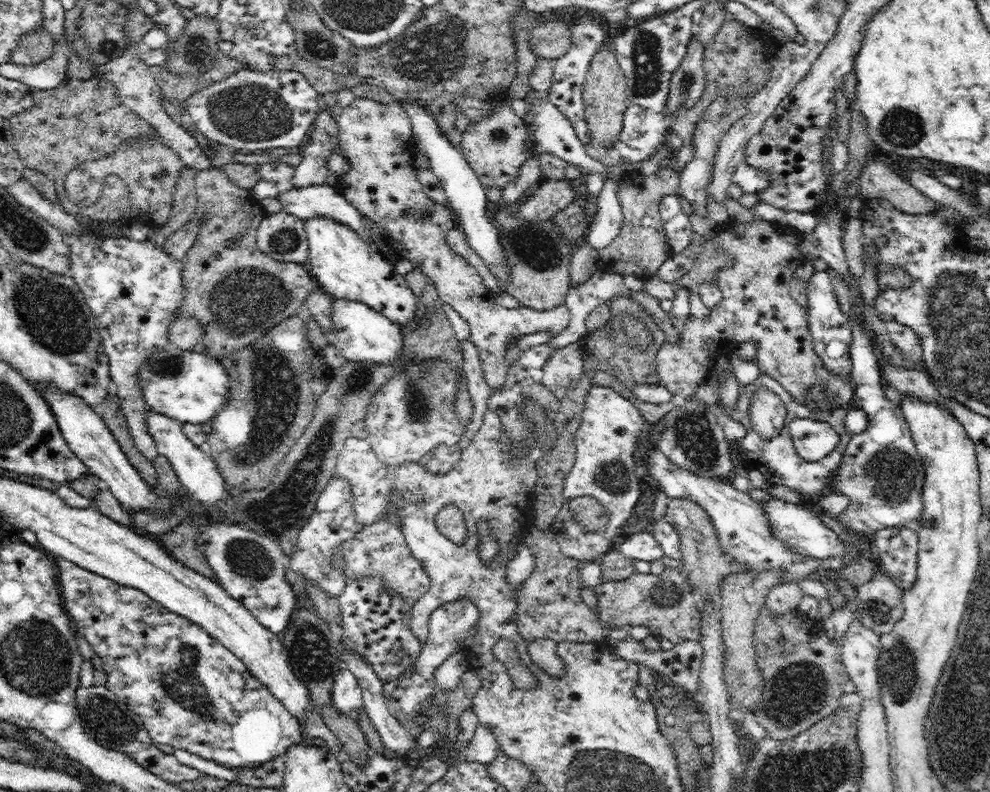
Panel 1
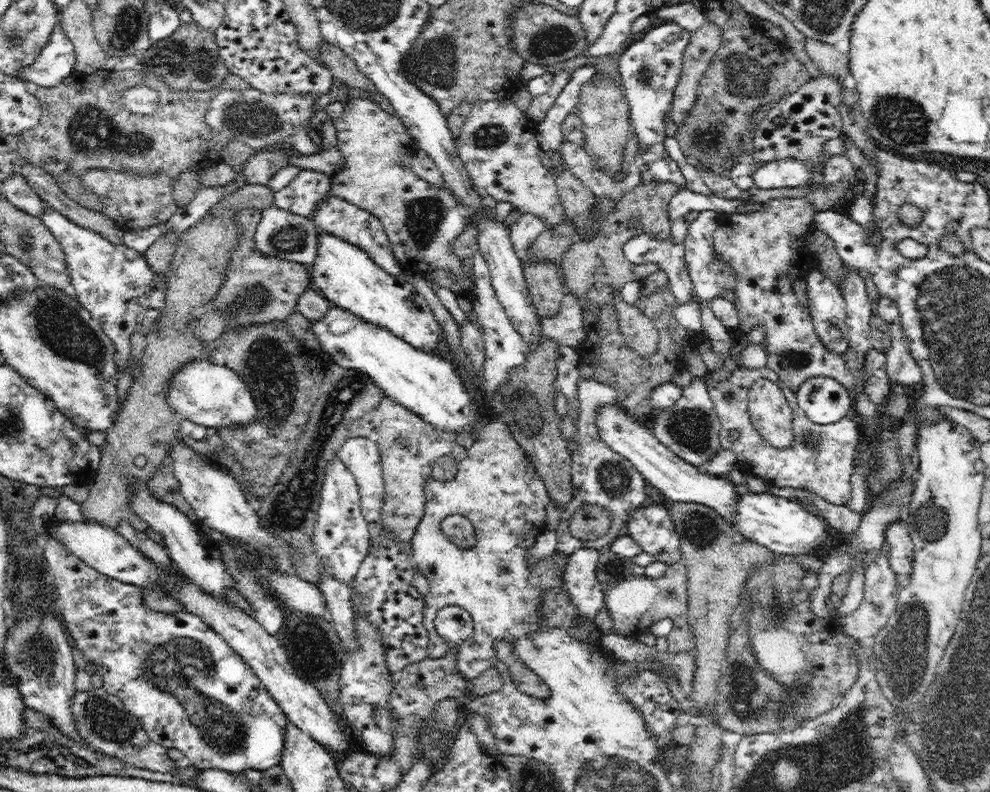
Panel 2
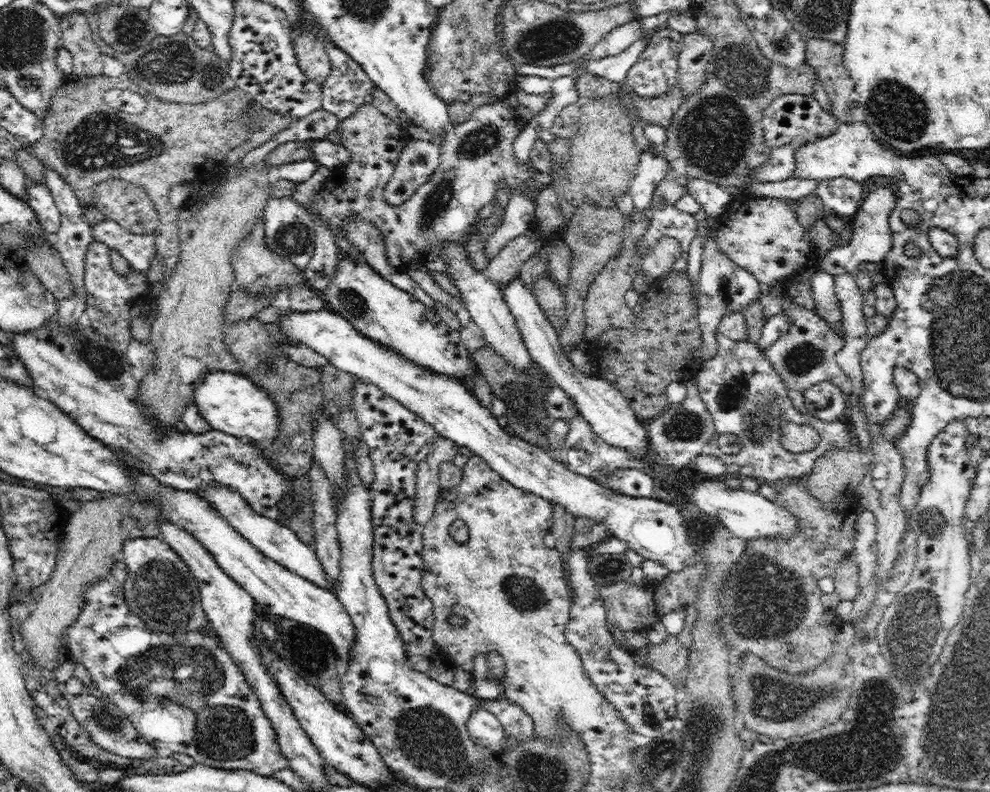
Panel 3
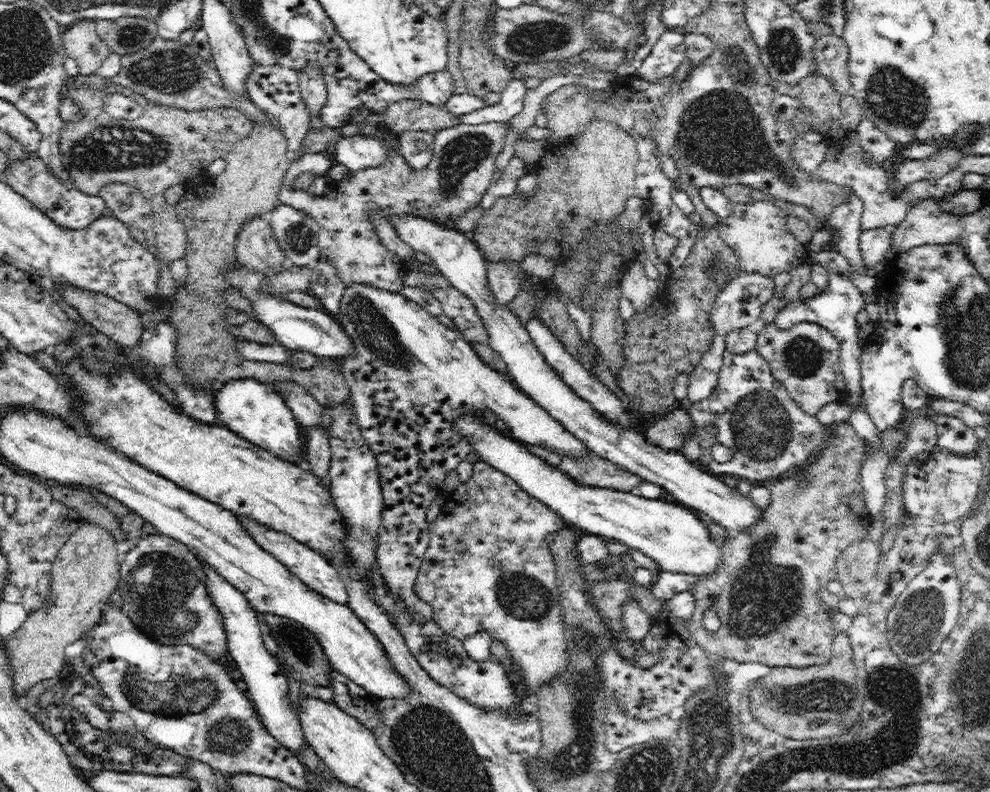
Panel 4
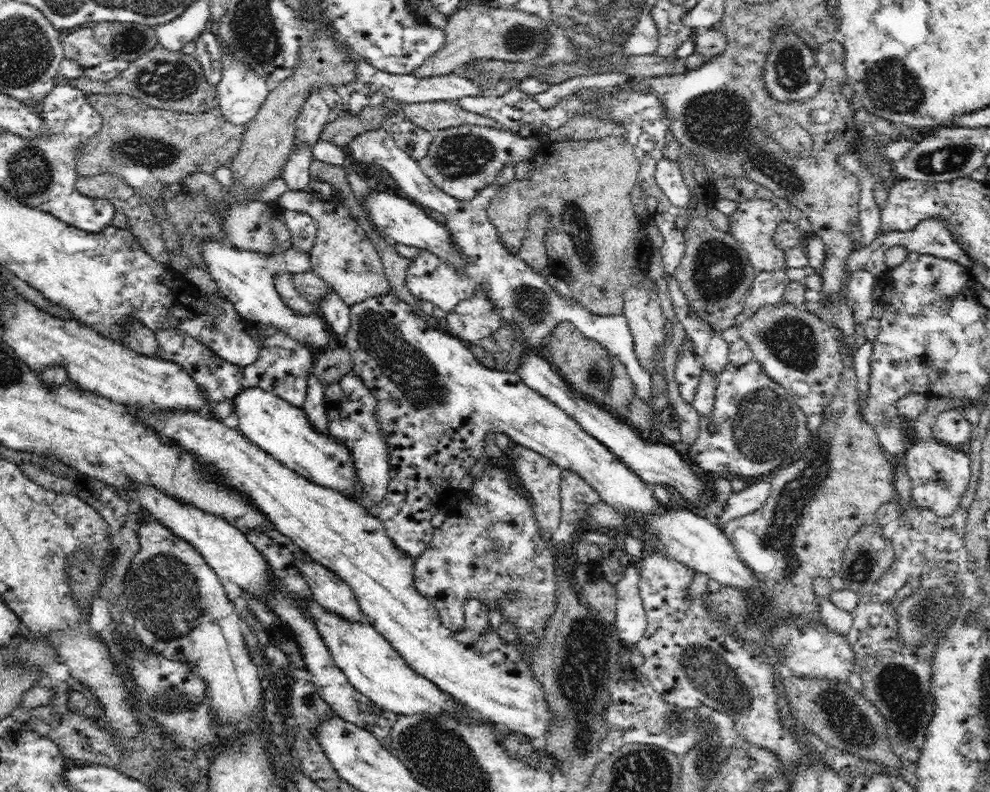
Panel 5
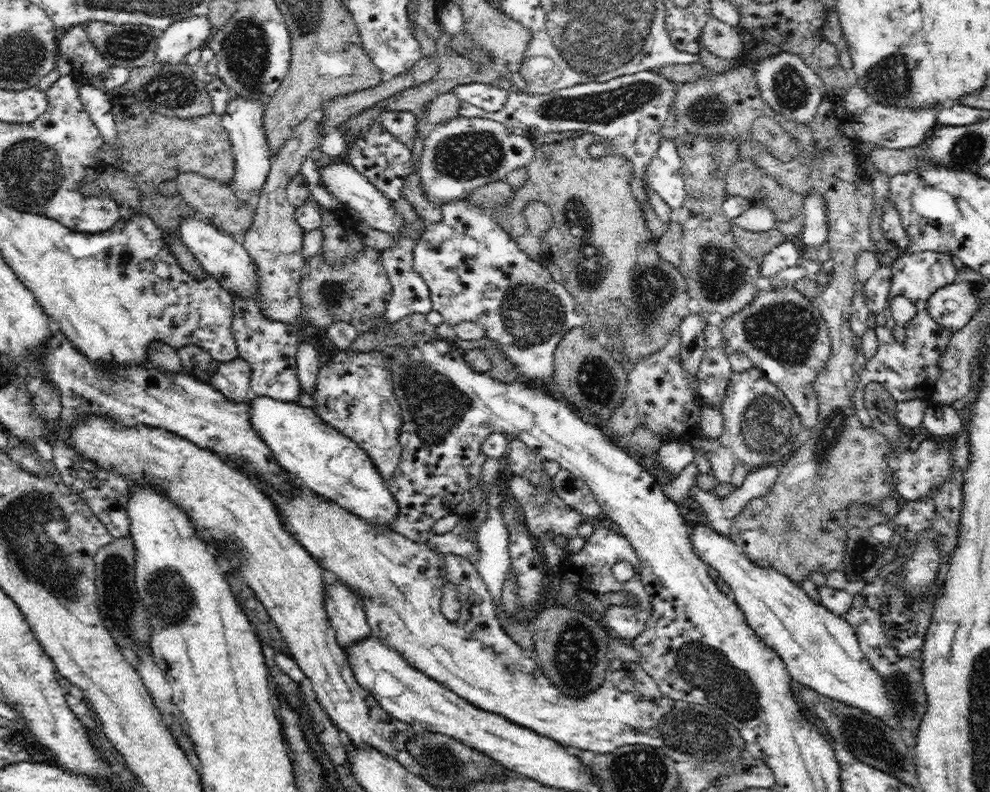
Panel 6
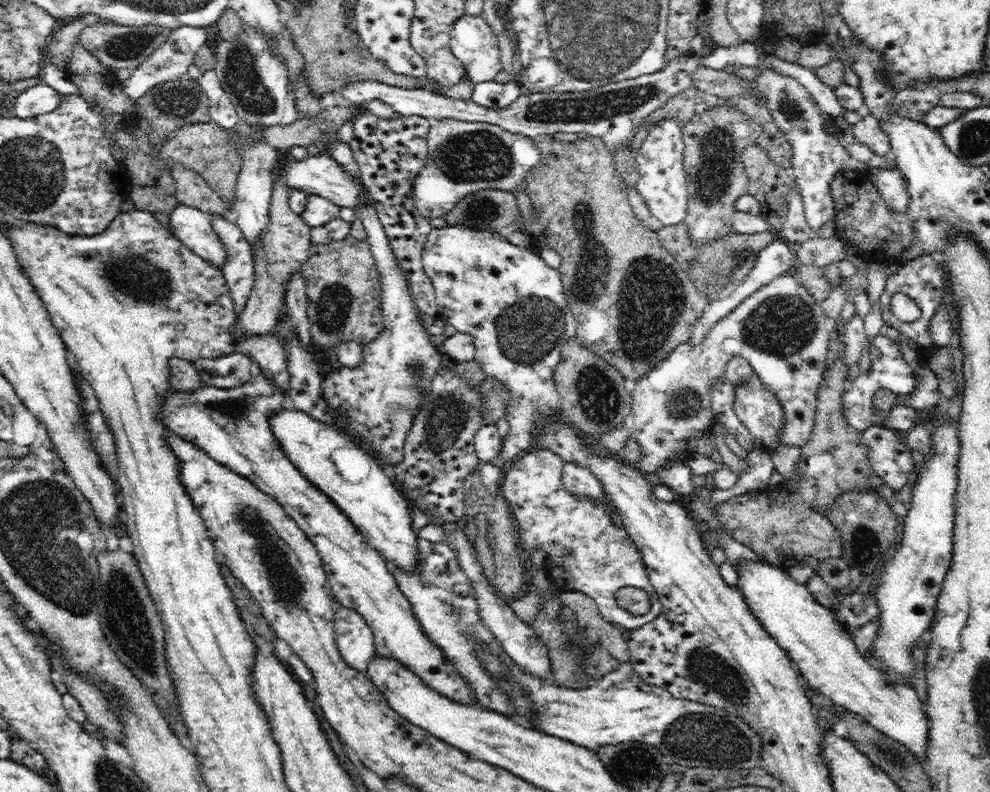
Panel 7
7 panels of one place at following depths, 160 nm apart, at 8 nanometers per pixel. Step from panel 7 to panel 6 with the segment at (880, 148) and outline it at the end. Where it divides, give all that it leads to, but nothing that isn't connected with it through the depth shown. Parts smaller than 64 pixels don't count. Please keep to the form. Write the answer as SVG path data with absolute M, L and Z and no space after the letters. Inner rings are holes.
M871 102L869 106L858 116L858 120L852 123L854 133L858 135L860 142L874 142L880 147L899 150L918 146L928 137L929 133L936 127L939 112L943 106L932 106L932 108L897 108L896 106L883 106Z

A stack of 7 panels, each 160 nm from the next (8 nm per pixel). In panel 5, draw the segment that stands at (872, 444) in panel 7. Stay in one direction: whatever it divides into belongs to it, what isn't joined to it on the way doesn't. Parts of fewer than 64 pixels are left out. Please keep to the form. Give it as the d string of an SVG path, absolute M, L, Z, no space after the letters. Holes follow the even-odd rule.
M932 437L927 441L915 440L912 450L904 455L912 477L909 503L949 517L958 508L970 480L971 462L966 449L940 443Z

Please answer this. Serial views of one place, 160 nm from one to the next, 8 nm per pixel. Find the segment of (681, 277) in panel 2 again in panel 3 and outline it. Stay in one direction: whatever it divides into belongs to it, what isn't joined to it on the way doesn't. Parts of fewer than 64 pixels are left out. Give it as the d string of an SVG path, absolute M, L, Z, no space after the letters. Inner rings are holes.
M661 200L650 210L650 219L647 232L637 241L637 254L646 254L650 247L656 246L662 236L674 238L679 241L682 254L672 266L673 273L682 274L688 264L688 247L697 232L698 222L694 215L681 211L675 204Z

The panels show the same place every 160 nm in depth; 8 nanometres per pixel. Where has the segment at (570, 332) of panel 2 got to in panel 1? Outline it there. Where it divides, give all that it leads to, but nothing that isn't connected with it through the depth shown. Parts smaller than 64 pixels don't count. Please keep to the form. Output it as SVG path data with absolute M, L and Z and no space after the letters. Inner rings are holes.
M356 97L337 118L338 150L348 159L350 170L338 177L336 187L363 215L380 224L388 233L389 252L409 260L433 282L439 302L450 304L469 324L469 339L476 345L482 361L484 377L490 392L506 382L510 368L505 361L507 342L523 334L547 330L558 336L570 322L566 305L539 311L520 305L508 309L496 302L497 295L483 283L479 271L465 259L454 254L445 237L455 228L448 205L436 203L421 188L412 165L415 147L412 126L406 109L400 103L390 105Z

